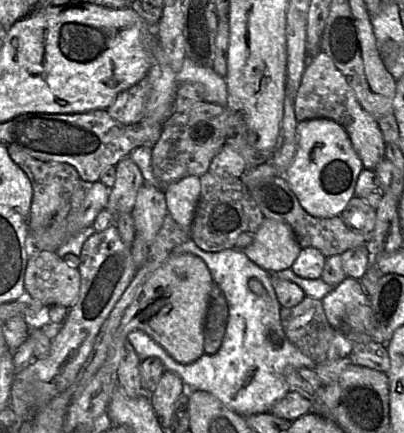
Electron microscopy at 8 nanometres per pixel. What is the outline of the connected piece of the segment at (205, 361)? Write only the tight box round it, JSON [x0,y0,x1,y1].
[127,239,317,417]

